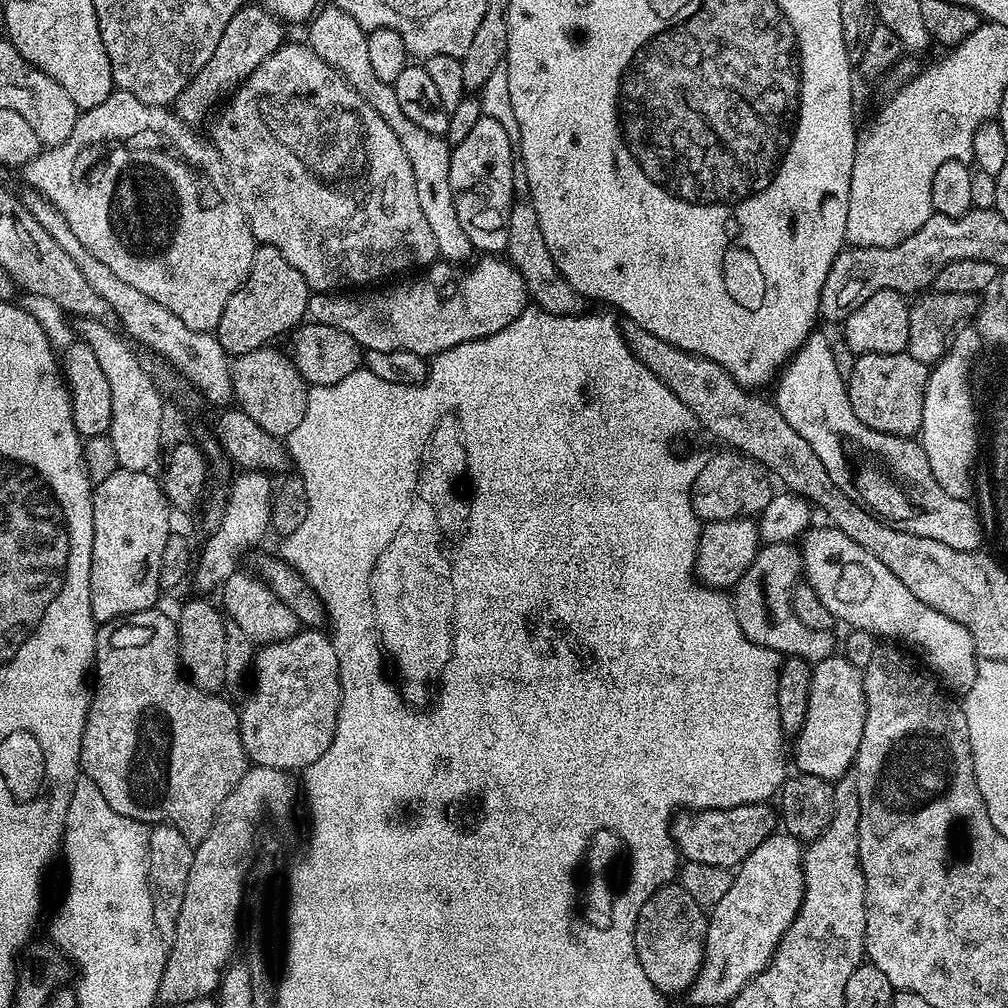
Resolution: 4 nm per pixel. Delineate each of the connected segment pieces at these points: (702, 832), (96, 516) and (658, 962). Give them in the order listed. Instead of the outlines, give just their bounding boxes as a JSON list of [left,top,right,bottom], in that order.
[[670,803,778,870],[90,470,174,622],[634,882,708,998]]

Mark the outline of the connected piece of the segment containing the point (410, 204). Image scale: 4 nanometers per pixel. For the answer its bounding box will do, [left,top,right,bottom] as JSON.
[211,43,437,292]

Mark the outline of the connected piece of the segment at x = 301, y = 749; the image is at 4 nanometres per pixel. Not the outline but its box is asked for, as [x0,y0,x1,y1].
[238,628,340,770]

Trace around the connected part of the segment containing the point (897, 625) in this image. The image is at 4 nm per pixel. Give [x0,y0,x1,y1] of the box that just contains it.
[802,527,978,694]

